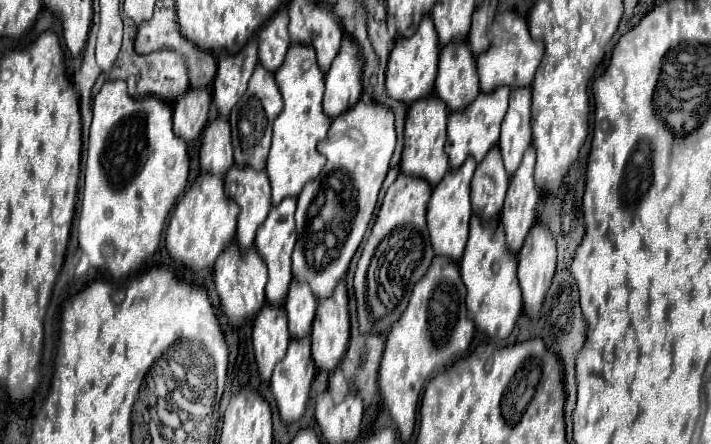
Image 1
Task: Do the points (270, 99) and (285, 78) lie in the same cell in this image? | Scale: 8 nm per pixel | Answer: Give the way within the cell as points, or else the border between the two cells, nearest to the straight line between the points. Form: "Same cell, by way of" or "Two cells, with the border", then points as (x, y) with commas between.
Two cells, with the border (265, 170), (271, 145), (273, 122), (278, 113), (282, 112), (283, 107), (282, 96), (274, 81), (273, 72)

